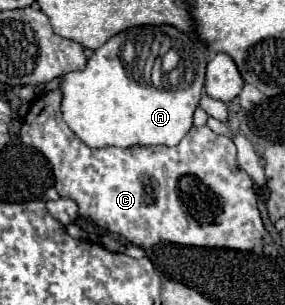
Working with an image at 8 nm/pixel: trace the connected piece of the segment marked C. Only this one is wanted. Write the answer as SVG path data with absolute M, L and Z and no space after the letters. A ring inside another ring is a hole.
M48 92L36 102L32 102L30 112L22 124L20 138L24 144L40 150L52 166L54 186L62 198L70 198L78 204L78 216L94 220L100 228L124 236L140 248L150 248L160 242L184 244L184 246L206 246L206 248L232 248L232 250L250 250L262 242L264 226L256 204L256 192L252 178L236 162L236 146L230 138L214 134L208 126L192 128L178 146L130 146L130 148L90 148L86 146L62 120L60 112L60 92ZM194 176L202 186L206 186L218 200L220 210L208 222L200 224L182 202L180 196L180 178Z

